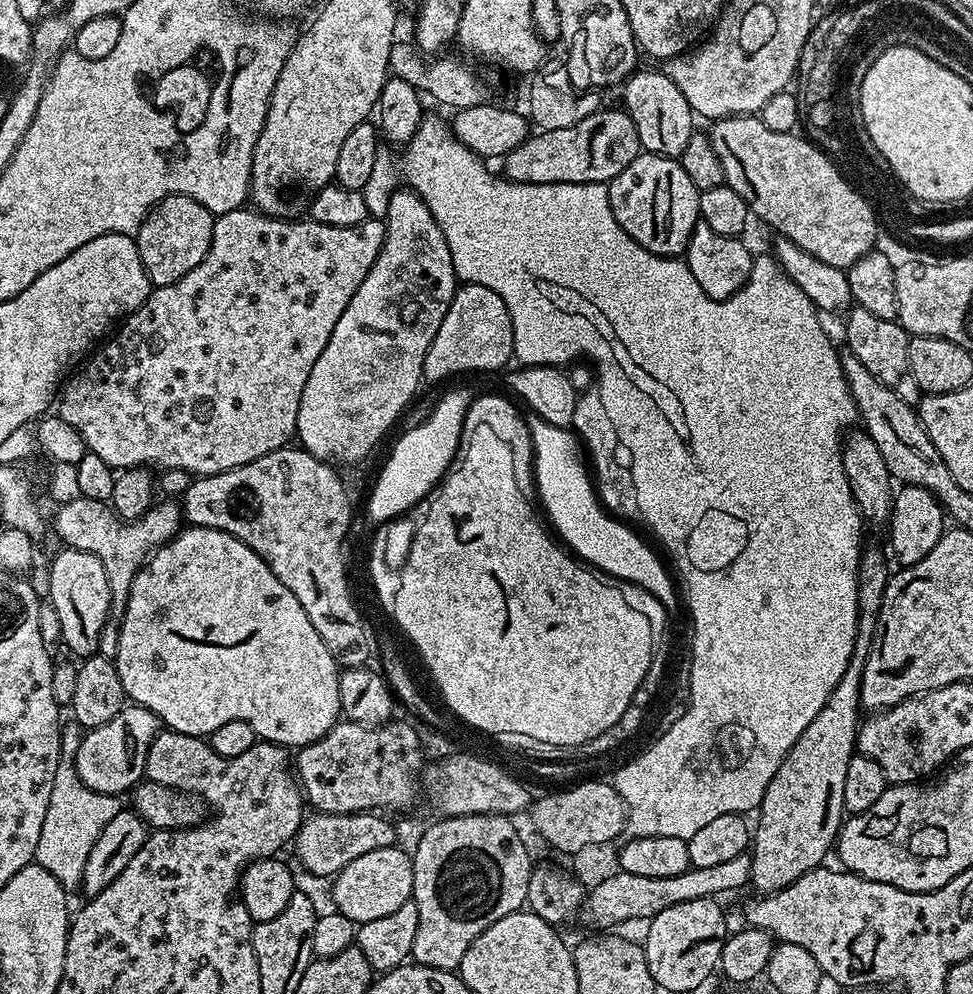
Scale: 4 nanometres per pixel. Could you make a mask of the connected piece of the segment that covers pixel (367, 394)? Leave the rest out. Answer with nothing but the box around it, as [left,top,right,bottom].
[295,190,458,466]

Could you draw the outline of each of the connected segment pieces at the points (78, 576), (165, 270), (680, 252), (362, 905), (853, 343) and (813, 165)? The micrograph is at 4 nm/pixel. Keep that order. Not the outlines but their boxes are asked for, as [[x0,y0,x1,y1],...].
[[47,546,112,658],[134,196,213,288],[607,151,701,258],[331,846,414,925],[844,306,922,406],[710,114,878,269]]

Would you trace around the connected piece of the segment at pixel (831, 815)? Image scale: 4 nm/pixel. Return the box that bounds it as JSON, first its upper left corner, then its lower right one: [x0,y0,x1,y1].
[750,547,890,894]

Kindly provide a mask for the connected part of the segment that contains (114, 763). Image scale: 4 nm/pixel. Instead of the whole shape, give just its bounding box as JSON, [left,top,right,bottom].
[76,704,162,796]

